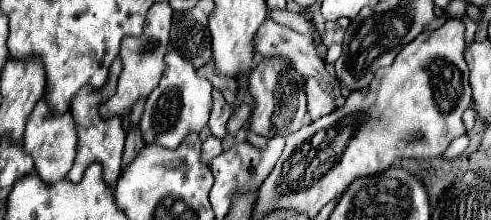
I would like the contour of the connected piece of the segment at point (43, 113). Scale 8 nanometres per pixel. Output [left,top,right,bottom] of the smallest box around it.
[23,99,77,185]

